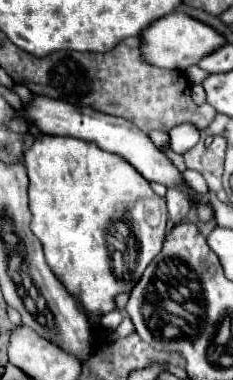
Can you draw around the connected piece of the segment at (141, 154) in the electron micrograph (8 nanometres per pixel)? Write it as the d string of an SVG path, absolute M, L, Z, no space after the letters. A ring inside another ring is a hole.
M34 94L34 102L26 104L24 108L26 108L26 116L32 118L34 124L44 134L72 136L72 138L80 138L80 140L86 140L86 142L96 142L102 150L122 156L148 182L160 182L160 184L166 184L168 188L178 188L178 190L188 194L178 168L152 144L148 134L138 130L132 122L128 122L124 118L118 118L118 116L102 114L102 112L92 110L88 106L76 106L76 104L70 104L70 102L64 102L64 100L52 100L52 98L46 98L46 96L36 96L36 94Z

